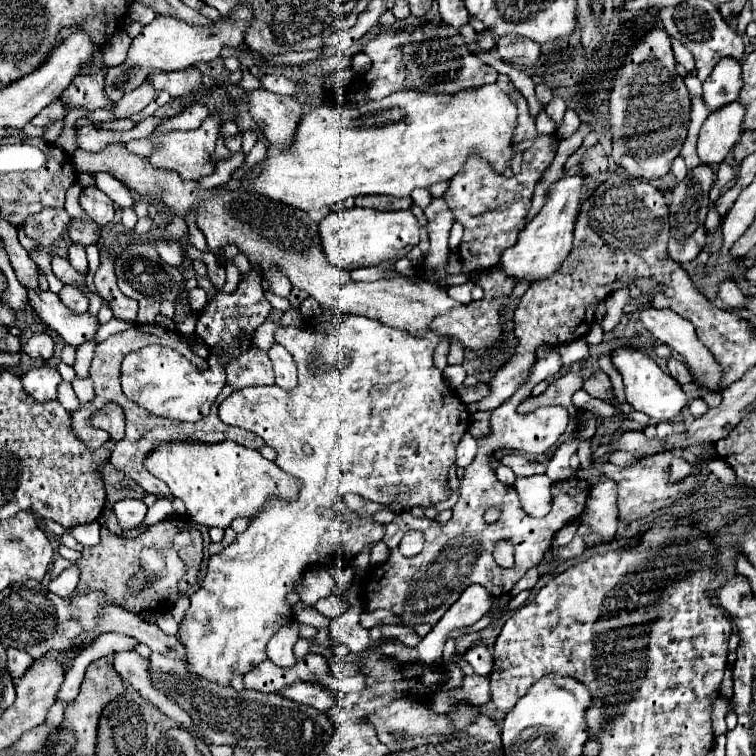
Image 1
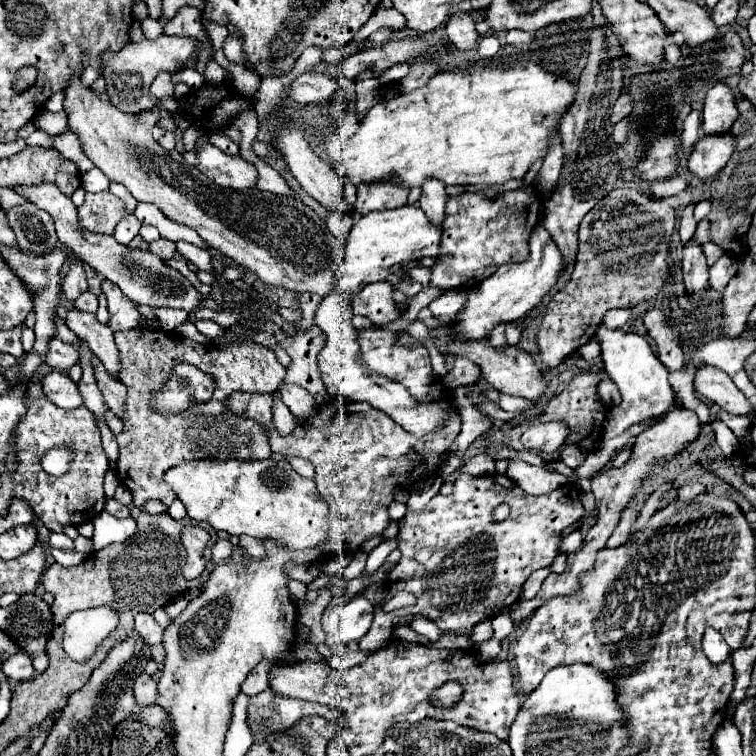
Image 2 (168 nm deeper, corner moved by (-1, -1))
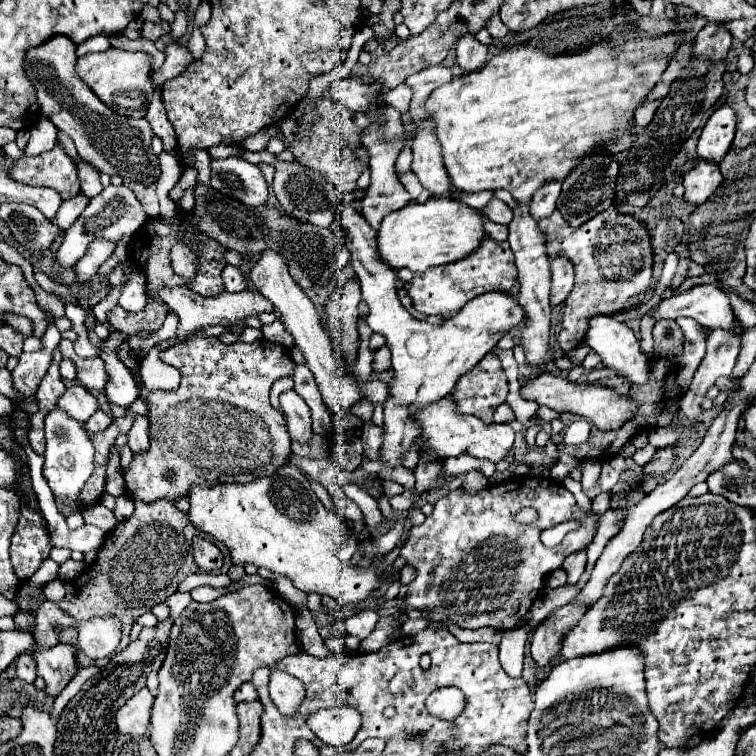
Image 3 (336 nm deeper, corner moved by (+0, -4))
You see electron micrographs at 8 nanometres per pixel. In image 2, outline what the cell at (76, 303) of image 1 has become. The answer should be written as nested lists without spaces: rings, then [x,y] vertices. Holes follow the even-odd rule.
[[[73,259],[69,273],[63,279],[63,293],[69,301],[75,301],[81,293],[87,291],[87,277],[81,259]]]

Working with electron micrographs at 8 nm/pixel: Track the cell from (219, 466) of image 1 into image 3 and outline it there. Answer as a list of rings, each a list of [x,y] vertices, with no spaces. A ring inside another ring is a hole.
[[[290,464],[280,466],[272,476],[262,476],[246,484],[232,482],[210,488],[190,486],[188,500],[190,500],[190,510],[188,510],[190,522],[198,530],[228,544],[232,562],[236,564],[252,562],[258,568],[262,566],[276,574],[284,574],[294,582],[296,588],[304,592],[318,592],[322,596],[332,596],[338,604],[360,602],[368,598],[372,590],[376,590],[380,584],[374,568],[358,570],[356,566],[350,564],[350,558],[356,552],[356,538],[352,538],[350,528],[334,512],[324,508],[324,504],[312,492],[306,476]]]

